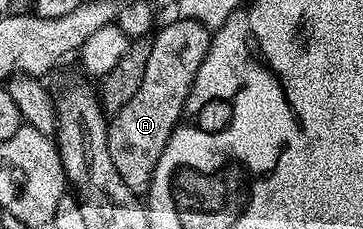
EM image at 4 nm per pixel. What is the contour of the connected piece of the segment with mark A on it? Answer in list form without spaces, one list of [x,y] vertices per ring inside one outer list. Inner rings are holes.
[[[182,16],[176,19],[176,22],[163,27],[160,25],[154,31],[149,64],[145,64],[141,88],[137,88],[133,98],[125,104],[125,108],[121,108],[119,114],[110,119],[107,127],[107,143],[113,168],[117,168],[121,180],[125,180],[125,184],[129,184],[137,196],[146,195],[157,160],[169,136],[180,125],[182,118],[179,117],[184,117],[187,97],[191,94],[197,72],[211,47],[212,31],[197,20]]]

